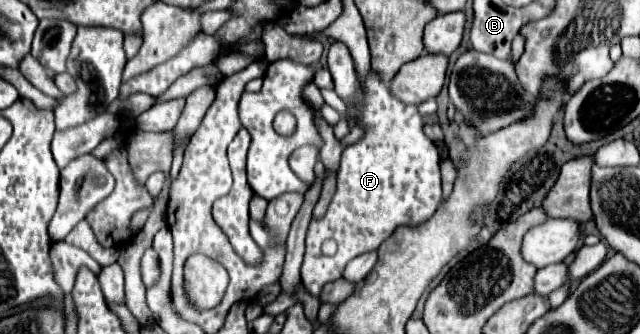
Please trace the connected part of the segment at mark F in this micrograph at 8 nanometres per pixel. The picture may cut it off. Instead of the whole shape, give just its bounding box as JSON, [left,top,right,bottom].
[302,42,442,298]

